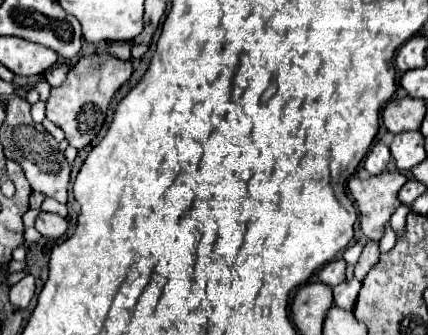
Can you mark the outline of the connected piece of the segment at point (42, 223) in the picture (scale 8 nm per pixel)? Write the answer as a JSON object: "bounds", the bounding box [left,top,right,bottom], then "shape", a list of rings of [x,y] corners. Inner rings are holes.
{"bounds":[36,212,68,240],"shape":[[[40,212],[40,216],[36,218],[36,230],[38,230],[42,236],[50,238],[50,240],[58,240],[58,238],[62,238],[62,236],[66,234],[68,222],[66,222],[62,216],[58,216],[58,214]]]}

